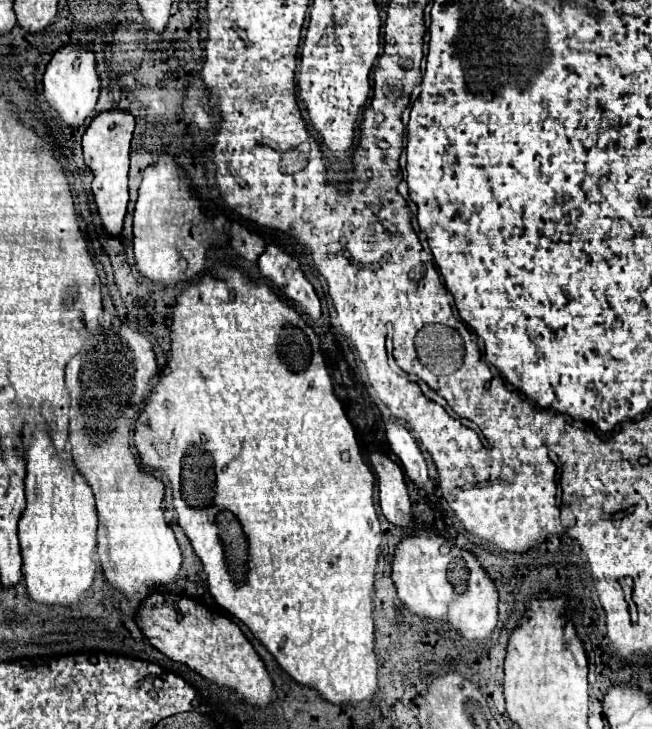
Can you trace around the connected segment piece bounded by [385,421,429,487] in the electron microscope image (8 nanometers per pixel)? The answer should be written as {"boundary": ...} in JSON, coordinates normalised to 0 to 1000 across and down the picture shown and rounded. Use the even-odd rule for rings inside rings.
{"boundary":[[[594,578],[594,605],[600,610],[600,619],[615,630],[621,649],[637,660],[637,665],[649,668],[658,657],[655,652],[655,635],[652,627],[637,605],[637,599],[609,578]]]}

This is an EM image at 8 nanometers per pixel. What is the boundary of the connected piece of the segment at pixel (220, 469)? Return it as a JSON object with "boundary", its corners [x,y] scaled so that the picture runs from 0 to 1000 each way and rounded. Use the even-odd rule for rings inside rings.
{"boundary":[[[330,361],[327,372],[317,374],[324,380],[308,380],[302,388],[293,388],[290,394],[284,394],[268,413],[268,424],[265,424],[265,446],[262,446],[262,484],[259,484],[259,498],[256,498],[256,512],[247,512],[244,525],[232,534],[232,539],[222,547],[222,558],[207,580],[207,613],[213,619],[216,635],[222,638],[222,643],[229,646],[241,646],[244,652],[250,652],[253,657],[259,657],[259,663],[265,665],[265,693],[275,704],[275,720],[278,726],[287,731],[299,759],[308,764],[311,775],[314,775],[314,786],[317,786],[317,800],[321,800],[321,811],[327,816],[327,822],[348,835],[357,846],[370,849],[385,868],[410,888],[410,893],[425,904],[425,909],[434,915],[434,920],[440,920],[456,937],[474,940],[480,945],[486,945],[495,956],[502,956],[502,962],[508,964],[551,964],[551,962],[569,962],[569,956],[578,951],[578,901],[572,896],[572,794],[575,794],[575,775],[578,775],[578,761],[581,761],[581,748],[584,748],[584,726],[581,726],[581,712],[578,712],[578,701],[572,693],[572,665],[575,665],[575,654],[569,649],[569,643],[560,638],[554,621],[551,621],[551,610],[544,602],[544,588],[535,580],[523,550],[514,545],[511,536],[511,525],[508,517],[502,512],[502,501],[495,492],[495,481],[489,476],[489,460],[480,454],[480,449],[462,438],[462,429],[446,421],[434,407],[428,407],[419,394],[413,388],[391,388],[379,380],[379,374],[367,366],[354,366],[354,364],[336,364]]]}

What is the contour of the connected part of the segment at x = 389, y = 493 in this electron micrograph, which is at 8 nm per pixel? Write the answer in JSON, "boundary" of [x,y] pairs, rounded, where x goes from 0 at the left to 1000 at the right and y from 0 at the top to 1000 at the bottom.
{"boundary":[[[575,619],[566,627],[566,635],[578,652],[581,663],[581,687],[584,701],[597,717],[624,723],[630,717],[630,687],[621,668],[621,652],[615,641],[594,624]]]}

